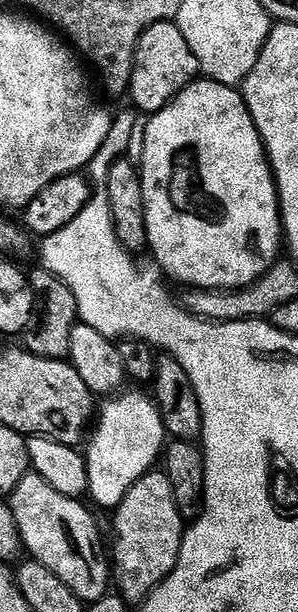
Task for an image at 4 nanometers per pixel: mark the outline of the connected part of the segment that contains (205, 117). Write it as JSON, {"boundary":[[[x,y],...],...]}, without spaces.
{"boundary":[[[207,78],[197,79],[185,92],[180,93],[172,103],[165,106],[161,112],[155,113],[148,125],[143,125],[144,153],[138,159],[138,171],[142,182],[144,195],[144,209],[146,210],[146,234],[148,235],[148,248],[156,255],[160,268],[168,276],[188,284],[192,290],[215,290],[227,292],[249,288],[263,276],[267,276],[272,265],[282,256],[282,229],[280,227],[280,199],[276,193],[276,179],[272,177],[272,168],[268,164],[268,156],[264,153],[264,143],[250,118],[243,95],[235,87],[219,84]]]}

